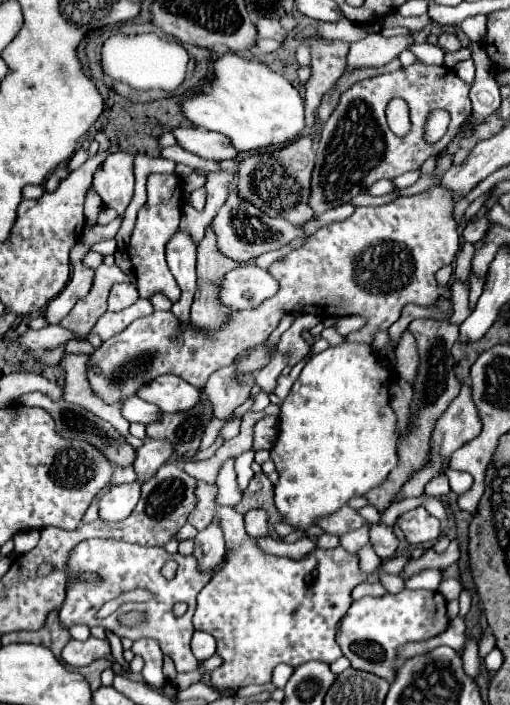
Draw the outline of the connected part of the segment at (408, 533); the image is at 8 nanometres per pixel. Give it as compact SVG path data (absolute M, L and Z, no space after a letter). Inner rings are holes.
M423 507L403 513L399 517L399 525L405 535L405 541L411 545L427 543L439 537L439 519L429 515Z

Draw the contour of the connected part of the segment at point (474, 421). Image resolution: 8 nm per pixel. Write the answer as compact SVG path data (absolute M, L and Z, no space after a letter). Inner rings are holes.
M463 383L461 393L457 395L455 401L451 401L449 409L443 413L443 417L437 421L437 425L435 425L435 429L433 429L433 447L431 447L431 453L429 453L429 463L427 463L421 471L417 471L417 475L411 475L411 477L407 479L405 487L401 487L401 493L397 493L397 499L393 499L393 503L395 503L395 501L403 501L403 499L407 499L407 497L419 497L419 495L423 495L425 483L429 483L429 481L435 479L437 475L445 473L451 453L457 451L457 449L459 449L461 445L465 445L467 441L471 441L473 437L477 437L479 431L481 431L481 419L479 419L479 415L477 415L475 403L473 403L473 399L471 399L471 389L469 389L467 383Z

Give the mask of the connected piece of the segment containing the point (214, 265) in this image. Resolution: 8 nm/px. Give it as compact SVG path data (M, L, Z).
M207 229L205 239L199 243L197 251L197 293L191 307L191 321L201 329L215 329L225 323L233 309L219 303L219 285L225 271L239 267L237 261L223 257L215 247L215 235Z

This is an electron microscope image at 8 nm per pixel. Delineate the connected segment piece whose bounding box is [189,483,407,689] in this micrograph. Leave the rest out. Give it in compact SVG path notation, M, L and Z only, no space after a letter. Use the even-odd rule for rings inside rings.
M197 483L197 507L189 515L189 523L201 531L209 525L213 515L219 515L221 529L225 533L227 551L231 551L229 561L221 571L217 571L211 581L201 589L197 595L197 611L193 615L193 625L197 631L207 631L217 641L217 653L223 657L223 665L217 671L211 671L211 683L215 689L241 689L245 685L257 683L269 683L271 671L277 663L286 663L293 667L305 663L305 661L337 661L343 653L339 645L335 643L335 633L341 617L351 607L351 591L361 581L379 581L379 571L397 575L399 569L405 567L407 557L393 557L383 561L377 571L373 573L361 573L359 569L359 557L347 555L343 547L335 549L319 549L311 551L305 559L289 559L289 557L277 557L261 551L253 539L243 529L243 515L233 511L233 507L219 507L215 503L217 487L207 483Z

